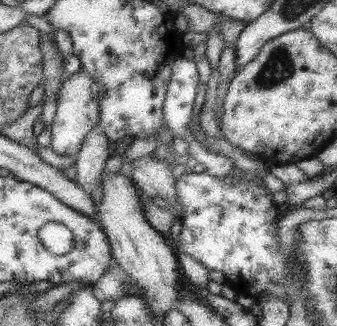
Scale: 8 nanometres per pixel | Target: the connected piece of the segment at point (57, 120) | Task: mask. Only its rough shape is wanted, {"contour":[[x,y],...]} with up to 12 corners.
{"contour":[[81,68],[62,82],[49,148],[68,162],[98,123],[98,84]]}

